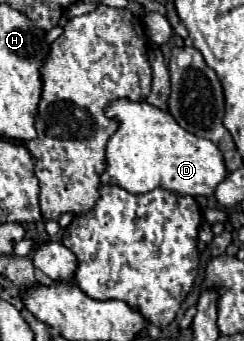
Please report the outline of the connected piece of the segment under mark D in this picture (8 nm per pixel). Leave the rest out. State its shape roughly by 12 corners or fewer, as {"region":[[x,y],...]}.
{"region":[[117,100],[101,184],[211,196],[221,150],[147,102]]}

